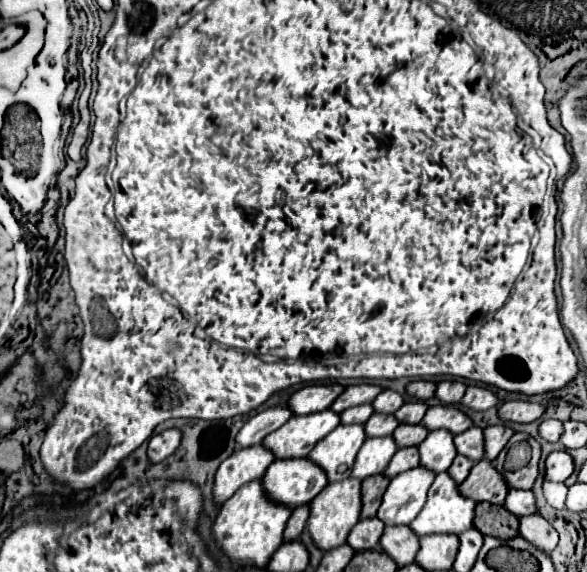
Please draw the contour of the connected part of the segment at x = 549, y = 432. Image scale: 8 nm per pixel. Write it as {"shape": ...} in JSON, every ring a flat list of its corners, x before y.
{"shape":[[556,419,542,421,542,425,540,425,540,435,542,435,546,441,556,443,558,437,562,437,562,421,556,421]]}

